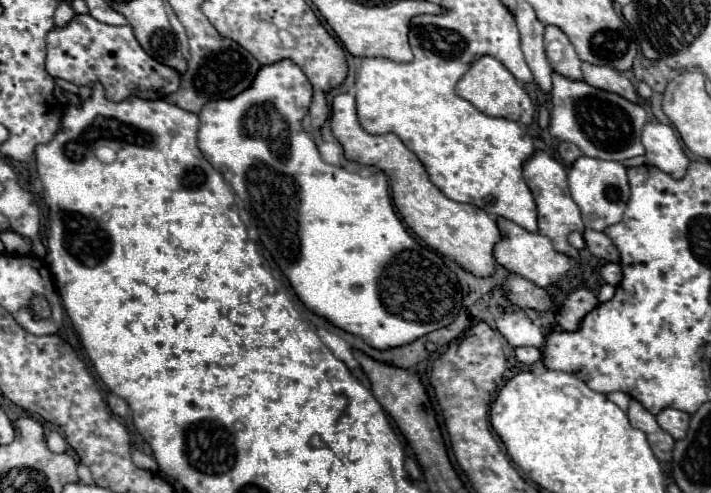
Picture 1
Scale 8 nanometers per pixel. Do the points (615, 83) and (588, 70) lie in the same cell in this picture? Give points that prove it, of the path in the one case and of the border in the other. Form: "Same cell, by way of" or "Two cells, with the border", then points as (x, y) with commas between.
Same cell, by way of (600, 75)

